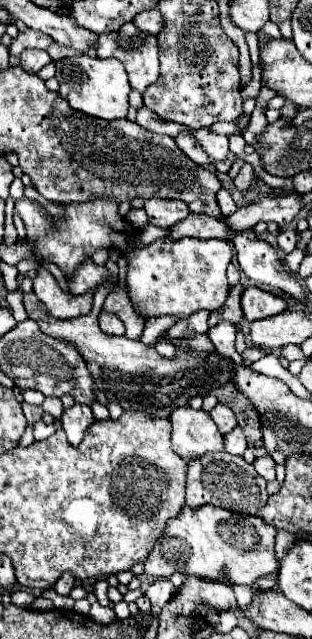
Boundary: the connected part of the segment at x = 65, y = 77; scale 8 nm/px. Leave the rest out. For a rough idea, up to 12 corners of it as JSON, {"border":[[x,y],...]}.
{"border":[[114,58],[56,64],[60,96],[96,118],[126,118],[130,84]]}

